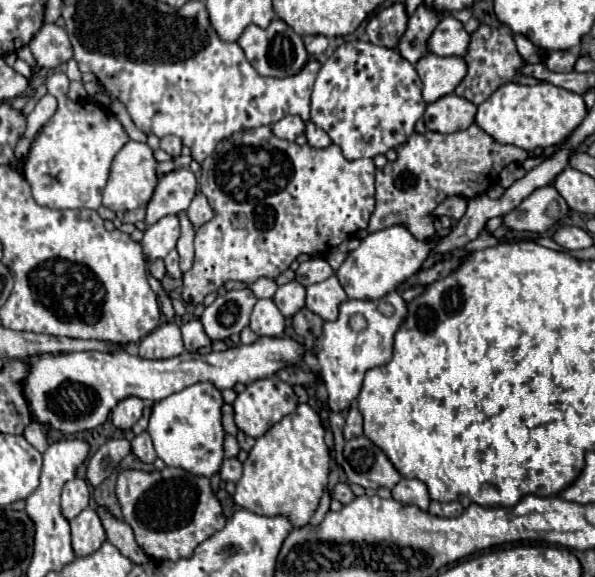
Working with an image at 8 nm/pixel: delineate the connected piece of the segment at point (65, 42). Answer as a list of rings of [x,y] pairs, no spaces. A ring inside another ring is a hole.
[[[44,24],[40,32],[28,44],[36,62],[50,70],[72,58],[72,44],[64,28],[56,24]]]

